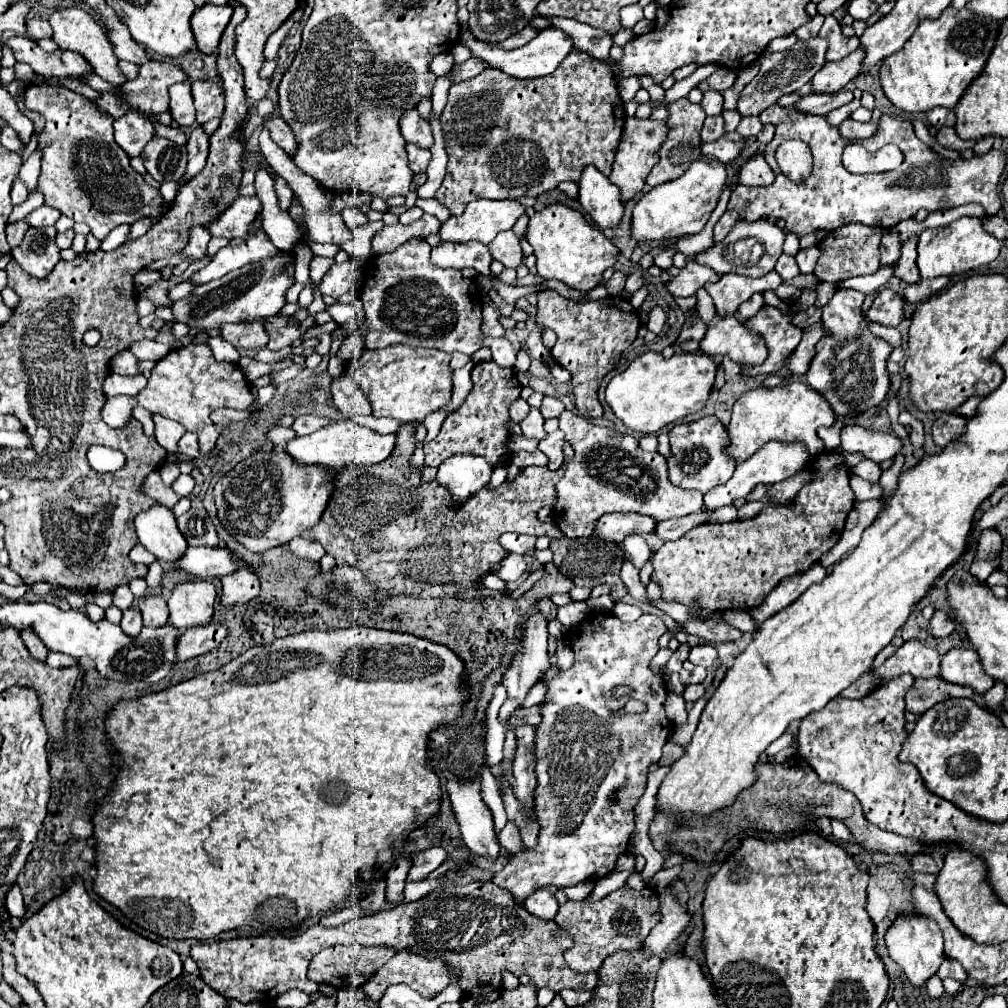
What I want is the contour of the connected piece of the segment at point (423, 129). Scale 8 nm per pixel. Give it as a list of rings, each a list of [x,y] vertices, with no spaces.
[[[410,108],[402,114],[400,118],[400,130],[402,130],[402,136],[422,148],[430,148],[434,144],[434,138],[432,138],[432,130],[428,126],[428,122],[418,114],[416,108]]]

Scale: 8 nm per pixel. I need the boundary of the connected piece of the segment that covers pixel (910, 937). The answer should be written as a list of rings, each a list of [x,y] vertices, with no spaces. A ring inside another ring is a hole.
[[[900,914],[892,926],[888,928],[886,932],[886,950],[888,950],[888,956],[898,964],[902,966],[904,974],[908,976],[908,980],[914,984],[914,986],[922,986],[926,984],[926,980],[930,976],[934,976],[940,968],[940,964],[944,962],[944,950],[942,950],[942,934],[940,934],[940,928],[938,924],[932,920],[932,918],[924,918],[924,916],[918,916],[918,914],[910,914],[910,916],[904,916]]]

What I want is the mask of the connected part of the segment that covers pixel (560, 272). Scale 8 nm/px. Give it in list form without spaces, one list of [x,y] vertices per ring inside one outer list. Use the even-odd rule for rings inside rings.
[[[552,204],[530,218],[528,242],[538,260],[538,276],[544,280],[560,280],[574,290],[592,290],[600,286],[604,270],[614,266],[618,256],[618,248],[600,230],[592,228],[580,212],[562,204]]]

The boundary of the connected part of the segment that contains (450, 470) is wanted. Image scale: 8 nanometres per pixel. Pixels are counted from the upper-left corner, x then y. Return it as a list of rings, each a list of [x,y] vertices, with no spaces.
[[[456,454],[438,468],[438,482],[446,486],[452,492],[454,502],[460,504],[490,482],[492,470],[494,466],[490,466],[482,456]]]

